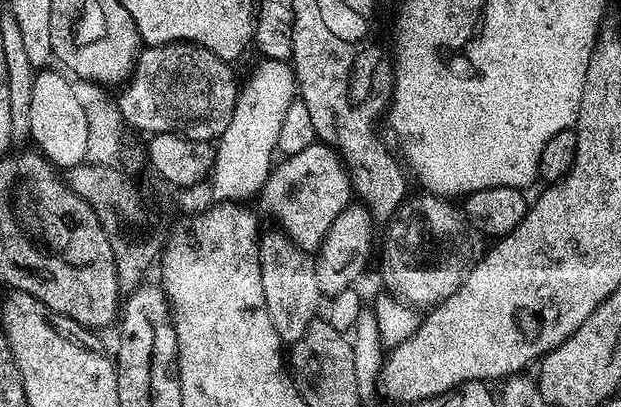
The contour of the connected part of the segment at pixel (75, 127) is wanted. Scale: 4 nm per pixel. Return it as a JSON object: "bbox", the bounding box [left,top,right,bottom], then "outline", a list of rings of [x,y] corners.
{"bbox":[29,68,87,170],"outline":[[[48,68],[35,75],[29,128],[31,139],[35,140],[42,155],[55,167],[67,170],[85,161],[87,125],[84,111],[73,95],[71,81],[61,71],[58,72]]]}

